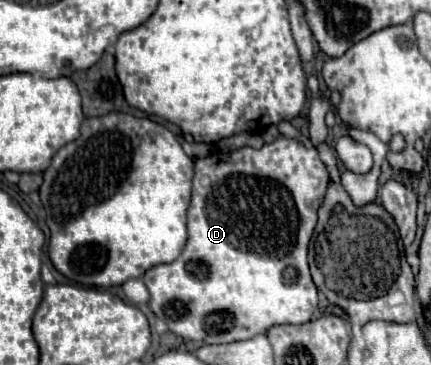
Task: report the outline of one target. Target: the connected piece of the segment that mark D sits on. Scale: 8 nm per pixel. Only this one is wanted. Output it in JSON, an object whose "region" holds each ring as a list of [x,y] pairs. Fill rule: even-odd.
{"region":[[[280,135],[274,143],[268,143],[260,149],[254,147],[242,147],[230,153],[214,151],[208,157],[202,157],[194,165],[194,189],[192,189],[192,201],[188,207],[188,241],[180,253],[180,257],[172,263],[166,265],[156,265],[144,273],[144,285],[150,291],[150,309],[152,313],[162,319],[172,333],[176,333],[182,339],[190,341],[202,341],[202,343],[232,343],[232,341],[242,341],[250,339],[254,335],[266,333],[268,327],[272,325],[302,325],[308,323],[318,307],[318,289],[310,277],[310,267],[308,267],[308,243],[314,233],[316,221],[318,221],[318,209],[326,197],[330,183],[330,173],[322,159],[318,157],[316,147],[306,147],[300,139],[290,139]]]}

